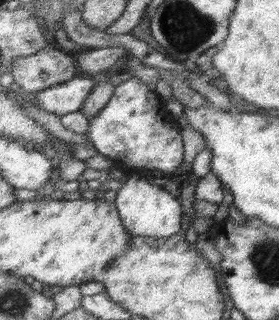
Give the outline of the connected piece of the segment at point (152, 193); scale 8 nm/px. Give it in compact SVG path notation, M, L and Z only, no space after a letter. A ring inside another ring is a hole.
M133 175L123 182L122 187L116 191L115 206L123 225L133 235L165 239L180 231L182 209L179 199L172 196L164 188L150 184L145 175Z

